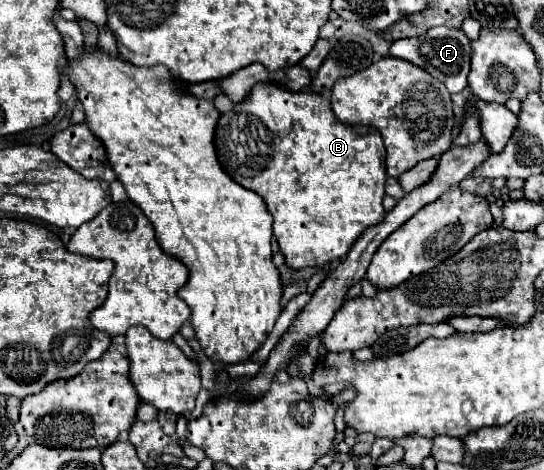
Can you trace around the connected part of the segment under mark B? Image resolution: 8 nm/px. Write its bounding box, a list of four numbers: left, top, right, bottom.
[215,84,387,270]

